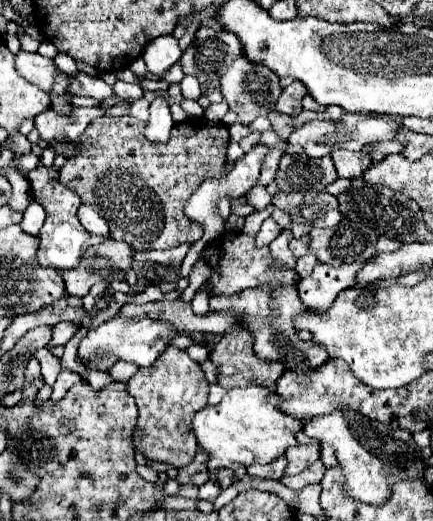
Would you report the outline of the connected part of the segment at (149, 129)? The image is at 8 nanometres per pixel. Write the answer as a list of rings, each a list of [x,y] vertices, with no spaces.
[[[156,97],[150,103],[150,119],[144,127],[144,139],[150,143],[164,143],[170,137],[170,129],[174,127],[168,103],[160,97]]]

